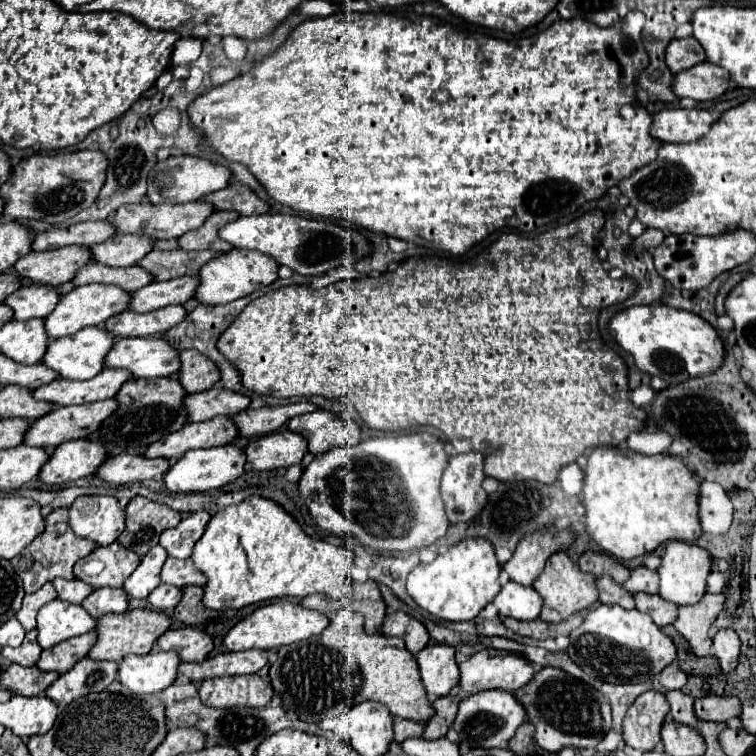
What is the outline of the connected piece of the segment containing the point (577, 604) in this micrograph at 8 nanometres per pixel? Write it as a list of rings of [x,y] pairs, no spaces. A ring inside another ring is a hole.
[[[558,551],[546,561],[542,577],[536,579],[534,589],[544,597],[544,609],[540,613],[540,619],[548,623],[564,621],[568,615],[588,609],[598,601],[596,577],[592,573],[582,573],[582,569],[578,569],[578,565],[568,557],[566,551]]]

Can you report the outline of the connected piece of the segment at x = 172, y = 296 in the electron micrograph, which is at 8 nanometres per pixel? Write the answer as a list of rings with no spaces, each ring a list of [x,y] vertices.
[[[184,275],[170,281],[154,281],[146,285],[144,289],[138,289],[132,293],[130,309],[136,313],[156,311],[166,305],[174,303],[186,303],[194,297],[194,289],[198,287],[198,275]]]

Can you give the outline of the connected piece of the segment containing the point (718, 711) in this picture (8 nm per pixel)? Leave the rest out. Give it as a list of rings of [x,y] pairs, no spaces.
[[[708,695],[708,697],[696,699],[694,709],[696,709],[696,715],[704,721],[728,721],[732,717],[738,717],[738,713],[742,713],[742,703],[738,697]]]

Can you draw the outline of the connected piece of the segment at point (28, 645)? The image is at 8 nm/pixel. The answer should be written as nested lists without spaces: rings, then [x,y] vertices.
[[[36,629],[28,631],[26,637],[24,637],[24,643],[20,647],[4,647],[2,655],[6,659],[10,659],[12,663],[18,663],[18,665],[24,665],[24,667],[36,665],[40,653],[42,653],[42,647],[36,641],[36,633],[38,633]]]

